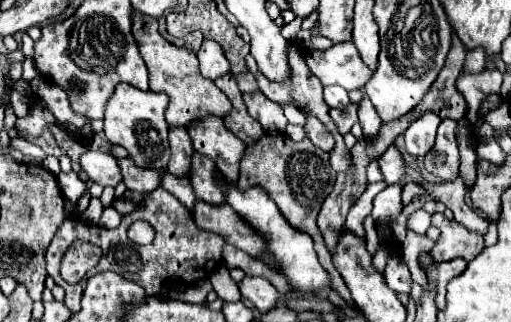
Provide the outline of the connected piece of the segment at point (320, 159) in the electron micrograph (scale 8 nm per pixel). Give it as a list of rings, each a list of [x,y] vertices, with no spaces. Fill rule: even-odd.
[[[265,133],[261,139],[257,139],[253,145],[247,145],[245,155],[241,159],[241,167],[239,167],[239,179],[237,179],[237,187],[245,189],[251,185],[261,185],[269,197],[275,201],[275,205],[281,209],[283,217],[297,229],[309,233],[315,241],[315,249],[319,255],[321,265],[329,271],[331,279],[333,279],[333,289],[353,305],[351,301],[351,293],[343,281],[343,277],[339,275],[339,271],[333,267],[331,263],[331,253],[325,247],[321,233],[315,225],[317,213],[321,203],[325,201],[325,197],[329,195],[329,191],[333,189],[337,173],[333,171],[331,163],[329,163],[329,153],[317,149],[309,139],[303,139],[301,143],[295,143],[289,139],[289,135],[285,133]]]

